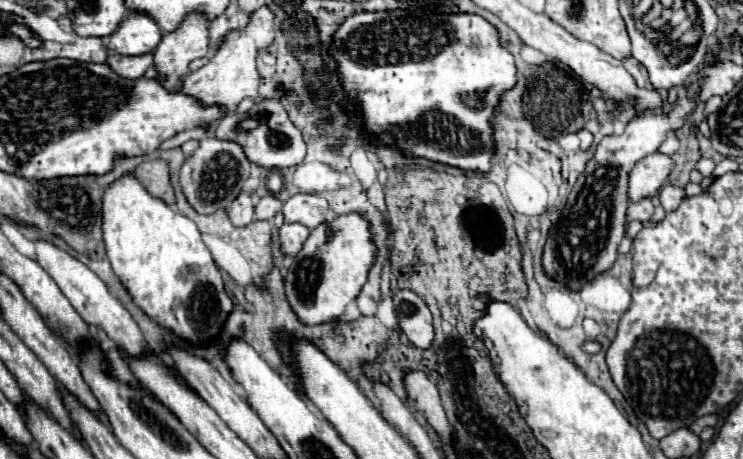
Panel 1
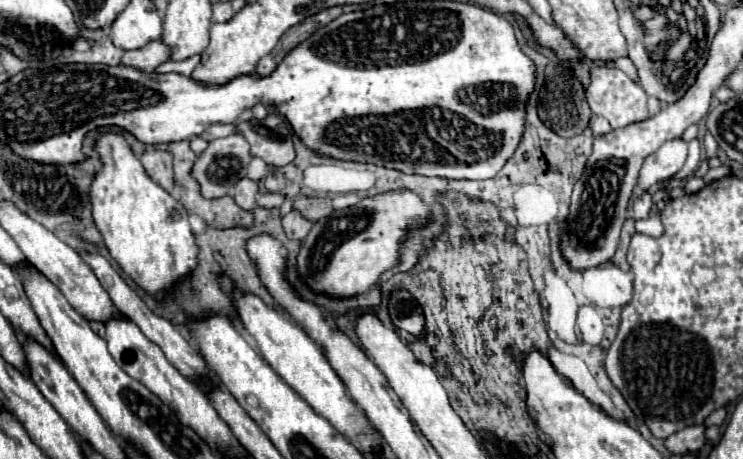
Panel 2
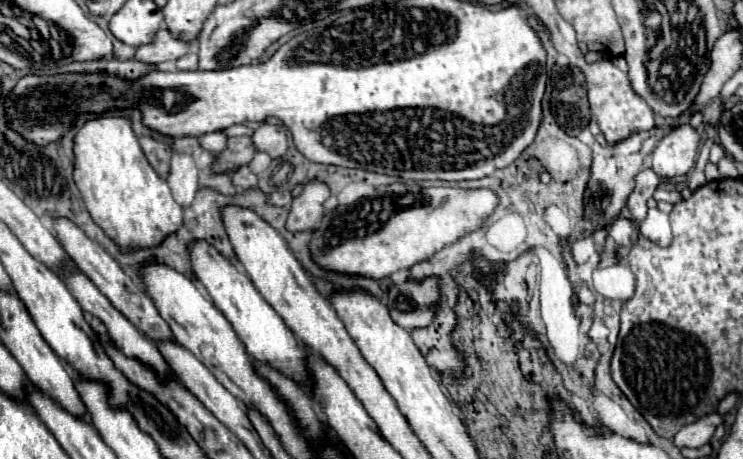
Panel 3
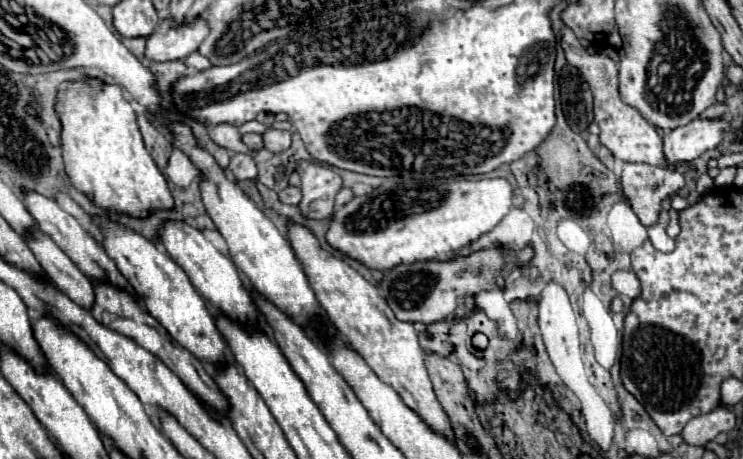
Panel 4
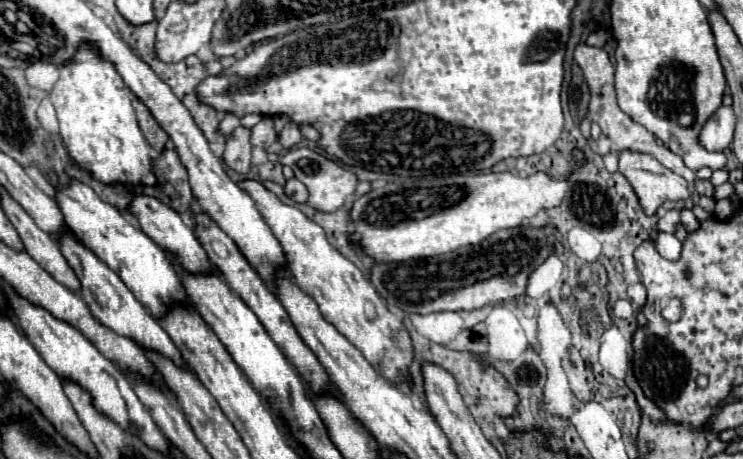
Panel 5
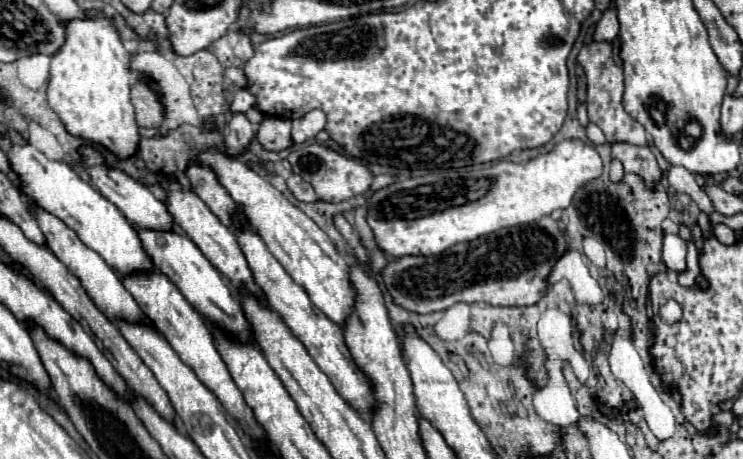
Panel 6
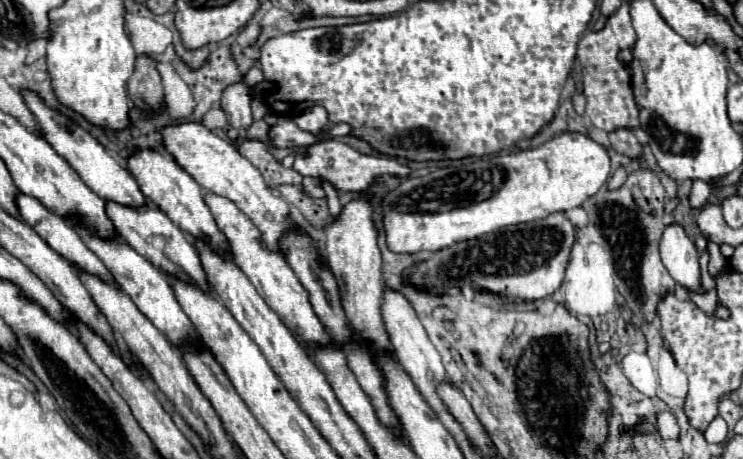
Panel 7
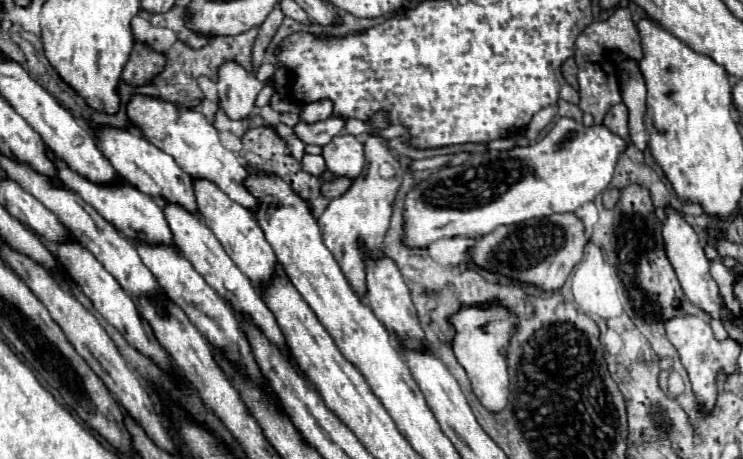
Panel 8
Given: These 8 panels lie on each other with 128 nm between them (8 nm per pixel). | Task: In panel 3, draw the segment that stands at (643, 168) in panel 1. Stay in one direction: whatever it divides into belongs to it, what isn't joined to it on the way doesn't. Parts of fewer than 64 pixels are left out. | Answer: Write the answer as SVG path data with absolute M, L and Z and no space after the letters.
M686 122L658 142L656 150L652 152L650 168L654 168L656 174L666 178L682 176L694 166L698 144L700 144L700 134L690 126L690 122Z

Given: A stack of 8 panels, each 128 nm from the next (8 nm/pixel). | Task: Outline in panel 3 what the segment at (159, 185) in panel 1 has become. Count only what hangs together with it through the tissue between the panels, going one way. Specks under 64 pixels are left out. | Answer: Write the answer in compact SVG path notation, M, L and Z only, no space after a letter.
M142 136L140 138L140 146L150 162L150 166L162 176L166 178L168 176L168 170L170 170L170 154L172 154L172 148L168 144L162 144L162 142L156 142L152 136Z

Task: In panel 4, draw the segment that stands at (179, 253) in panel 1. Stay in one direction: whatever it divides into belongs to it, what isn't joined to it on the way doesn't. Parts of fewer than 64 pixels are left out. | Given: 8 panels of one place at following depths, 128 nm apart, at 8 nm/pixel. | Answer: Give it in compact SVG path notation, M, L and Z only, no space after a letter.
M102 78L62 82L54 110L62 122L66 174L80 192L90 194L98 206L110 212L138 218L174 206L166 178L142 142L136 112L118 84Z

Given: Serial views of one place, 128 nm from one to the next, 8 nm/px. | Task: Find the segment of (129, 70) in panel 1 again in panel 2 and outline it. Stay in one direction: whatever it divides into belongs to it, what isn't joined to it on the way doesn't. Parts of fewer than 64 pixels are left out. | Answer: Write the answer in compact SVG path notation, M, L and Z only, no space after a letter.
M154 40L138 50L128 50L122 58L124 66L140 68L140 70L156 70L162 62L170 60L170 46L162 40Z

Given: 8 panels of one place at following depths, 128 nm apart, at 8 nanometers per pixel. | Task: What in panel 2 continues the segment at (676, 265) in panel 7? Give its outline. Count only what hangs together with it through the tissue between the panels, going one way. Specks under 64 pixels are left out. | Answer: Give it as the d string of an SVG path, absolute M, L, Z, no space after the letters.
M652 210L648 218L644 220L636 220L636 232L640 234L648 234L648 236L662 236L664 234L664 226L662 226L662 218L660 218L660 212Z

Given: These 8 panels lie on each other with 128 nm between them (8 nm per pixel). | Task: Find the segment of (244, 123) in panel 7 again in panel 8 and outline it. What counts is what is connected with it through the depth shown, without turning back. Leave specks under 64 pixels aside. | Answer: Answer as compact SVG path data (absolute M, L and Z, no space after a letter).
M228 60L218 70L218 102L232 120L248 118L258 92L272 83L272 79L260 82L236 60Z

